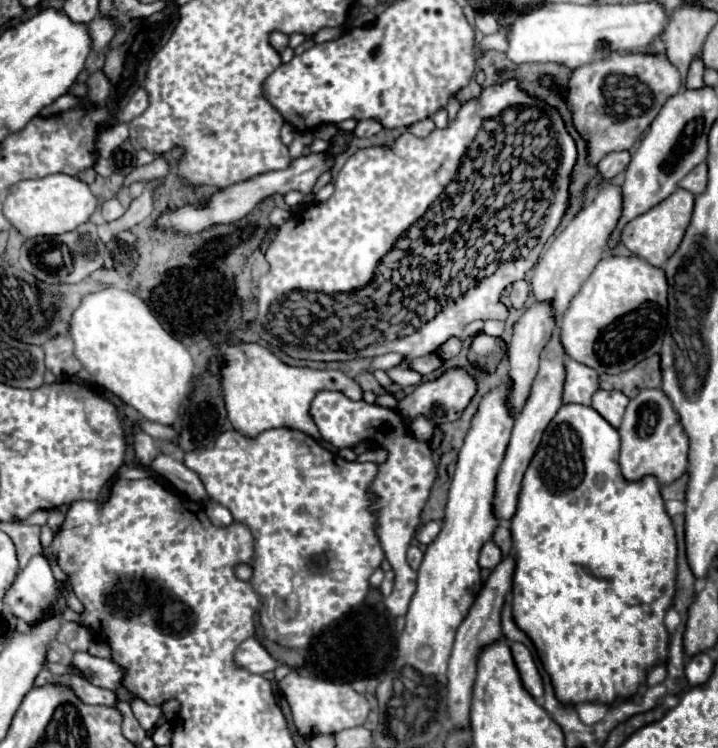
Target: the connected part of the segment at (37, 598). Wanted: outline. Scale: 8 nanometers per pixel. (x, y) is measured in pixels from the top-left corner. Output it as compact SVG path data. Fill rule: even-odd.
M39 552L5 592L5 604L17 618L29 624L29 620L37 620L37 616L41 616L41 608L45 608L45 604L53 604L53 596L57 596L57 582L49 560Z

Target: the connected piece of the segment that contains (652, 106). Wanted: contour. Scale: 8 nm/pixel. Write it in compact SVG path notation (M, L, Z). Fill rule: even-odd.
M613 52L573 70L569 88L567 100L573 108L573 122L589 144L591 164L599 164L605 154L621 148L629 150L635 144L635 140L655 120L667 98L681 90L681 76L663 54Z

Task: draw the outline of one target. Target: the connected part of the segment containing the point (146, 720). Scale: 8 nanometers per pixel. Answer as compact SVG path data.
M137 698L131 702L131 708L133 708L135 718L143 726L143 730L147 730L147 732L151 732L157 726L157 722L161 720L161 706L151 706L145 700Z

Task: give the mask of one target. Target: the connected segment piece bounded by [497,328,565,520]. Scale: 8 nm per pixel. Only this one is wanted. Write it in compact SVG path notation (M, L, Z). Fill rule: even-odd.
M555 328L553 340L541 352L539 372L533 380L533 386L531 386L531 392L529 392L525 406L521 408L521 412L515 418L511 442L509 442L507 452L505 452L501 472L497 474L497 516L505 518L505 520L509 520L517 508L517 492L521 488L521 476L525 474L525 468L529 466L529 460L533 458L533 452L537 450L547 424L553 420L557 410L563 406L563 402L561 402L561 392L563 392L563 382L565 382L563 358L565 358L565 352L561 352L561 342L557 340L557 328Z

